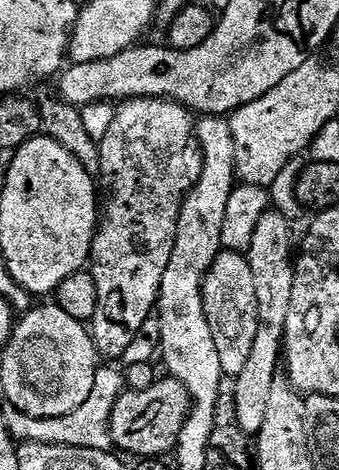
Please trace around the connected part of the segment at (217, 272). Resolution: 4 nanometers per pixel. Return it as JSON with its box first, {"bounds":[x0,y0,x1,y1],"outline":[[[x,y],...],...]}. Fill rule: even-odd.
{"bounds":[204,249,260,372],"outline":[[[225,249],[218,254],[213,266],[205,276],[204,301],[210,304],[211,313],[214,315],[214,329],[217,333],[216,343],[218,344],[218,354],[222,368],[226,372],[239,372],[250,360],[252,345],[255,337],[258,336],[260,324],[260,305],[258,304],[258,292],[254,284],[254,272],[250,272],[250,264],[243,253]]]}

